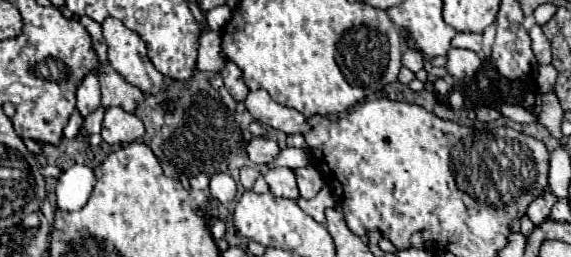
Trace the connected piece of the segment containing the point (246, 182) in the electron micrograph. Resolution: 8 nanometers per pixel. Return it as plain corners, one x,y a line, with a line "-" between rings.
243,166
243,168
241,168
241,184
243,184
247,190
253,188
257,176
259,176
259,170
257,170
255,166

